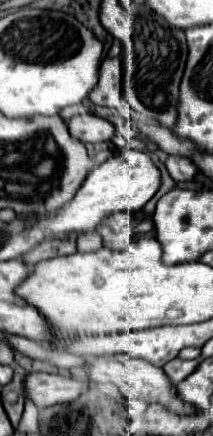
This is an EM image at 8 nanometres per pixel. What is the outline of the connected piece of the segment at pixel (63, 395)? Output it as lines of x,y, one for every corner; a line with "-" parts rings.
27,374
23,380
25,398
29,398
37,408
73,402
79,394
87,390
87,384
77,378
67,378
59,374

